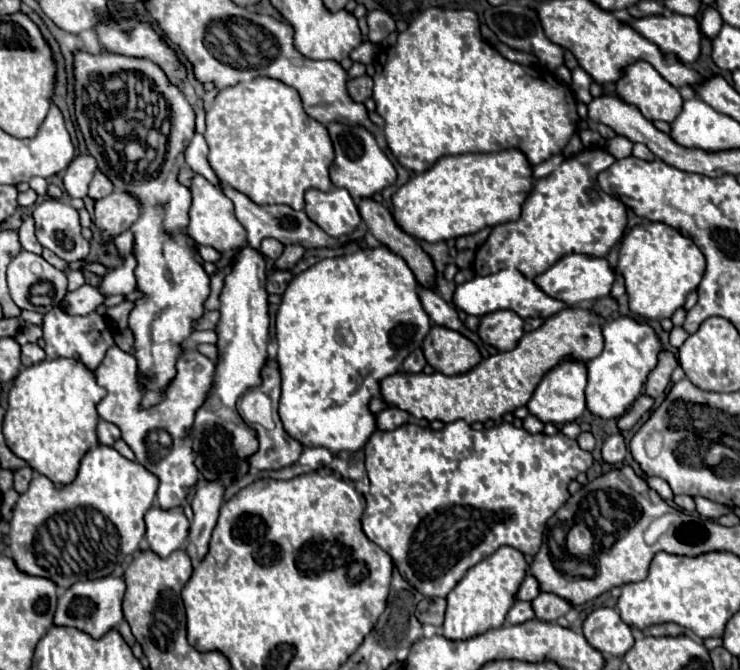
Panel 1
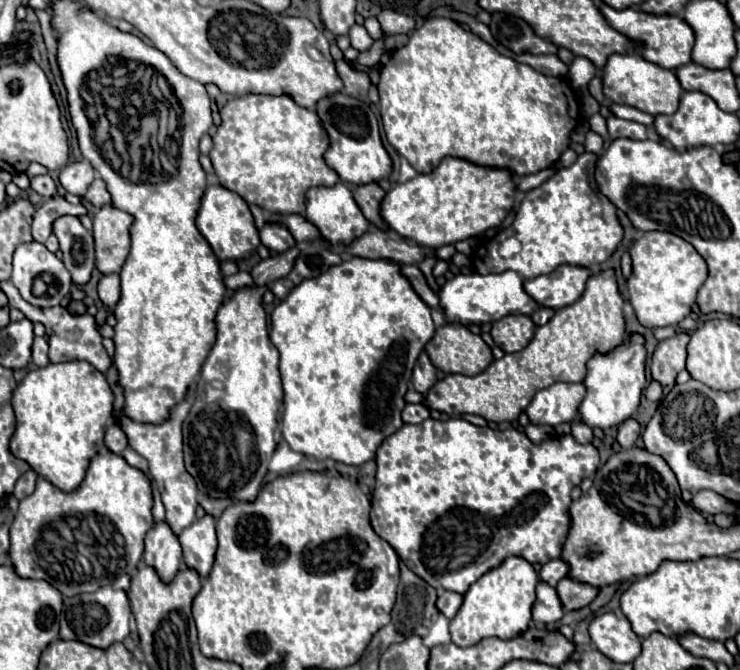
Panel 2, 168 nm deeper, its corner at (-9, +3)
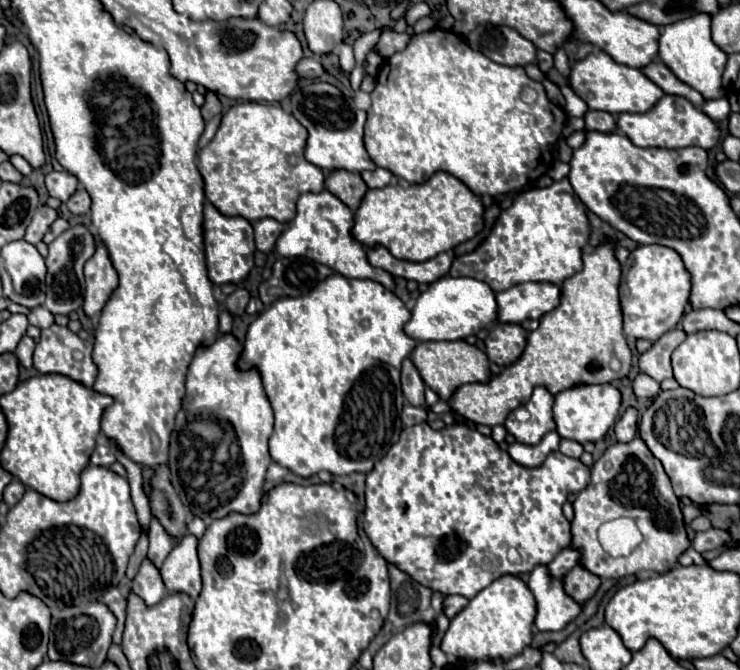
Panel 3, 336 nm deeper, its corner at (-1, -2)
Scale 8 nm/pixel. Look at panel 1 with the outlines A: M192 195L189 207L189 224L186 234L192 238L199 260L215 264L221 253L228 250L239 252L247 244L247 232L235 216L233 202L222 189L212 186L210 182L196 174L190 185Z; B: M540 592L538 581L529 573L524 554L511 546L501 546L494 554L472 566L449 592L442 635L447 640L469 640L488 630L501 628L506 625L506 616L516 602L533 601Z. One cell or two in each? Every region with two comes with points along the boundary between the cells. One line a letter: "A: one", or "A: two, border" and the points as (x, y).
A: two, border (194, 243), (214, 247), (220, 253)
B: two, border (528, 572), (515, 592), (515, 599), (517, 601)

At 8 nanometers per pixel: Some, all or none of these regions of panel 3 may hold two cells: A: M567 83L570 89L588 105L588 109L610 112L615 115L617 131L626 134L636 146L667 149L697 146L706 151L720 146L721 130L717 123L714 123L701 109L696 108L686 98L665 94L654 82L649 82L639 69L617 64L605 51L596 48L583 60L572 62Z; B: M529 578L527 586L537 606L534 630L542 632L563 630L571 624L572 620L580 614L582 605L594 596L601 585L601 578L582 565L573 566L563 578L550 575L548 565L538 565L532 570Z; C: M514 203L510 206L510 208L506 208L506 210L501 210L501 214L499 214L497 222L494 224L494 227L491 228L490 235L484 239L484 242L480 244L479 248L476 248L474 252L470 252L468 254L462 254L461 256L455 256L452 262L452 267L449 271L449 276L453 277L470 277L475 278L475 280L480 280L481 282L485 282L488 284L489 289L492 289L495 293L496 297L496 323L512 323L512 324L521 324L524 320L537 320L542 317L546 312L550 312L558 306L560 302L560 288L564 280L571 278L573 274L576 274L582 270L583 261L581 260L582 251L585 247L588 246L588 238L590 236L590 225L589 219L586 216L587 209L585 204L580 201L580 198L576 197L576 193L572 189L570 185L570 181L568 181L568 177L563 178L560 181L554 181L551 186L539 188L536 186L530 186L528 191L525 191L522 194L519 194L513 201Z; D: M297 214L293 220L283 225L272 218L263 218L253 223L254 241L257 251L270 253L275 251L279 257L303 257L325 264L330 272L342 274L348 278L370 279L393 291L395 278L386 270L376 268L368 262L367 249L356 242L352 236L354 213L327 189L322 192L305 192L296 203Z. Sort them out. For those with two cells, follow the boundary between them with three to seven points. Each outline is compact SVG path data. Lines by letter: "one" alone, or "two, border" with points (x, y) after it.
A: two, border (665, 94), (643, 113), (622, 112), (615, 115)
B: two, border (563, 578), (563, 589), (582, 604)
C: two, border (558, 287), (547, 281), (526, 281), (516, 283), (495, 293)
D: two, border (285, 225), (275, 240), (274, 250)

